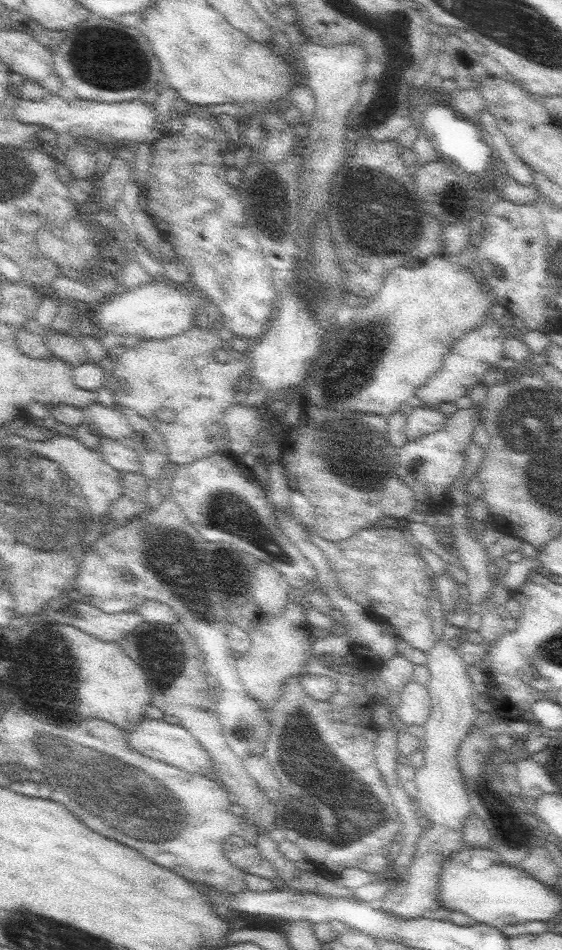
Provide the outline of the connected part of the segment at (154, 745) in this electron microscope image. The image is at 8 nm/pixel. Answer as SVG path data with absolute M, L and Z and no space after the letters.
M145 718L137 726L133 726L133 730L125 730L125 738L131 744L131 748L141 752L143 756L149 756L153 760L161 760L165 764L177 766L177 768L193 774L193 776L201 774L201 776L217 778L215 776L215 764L213 764L211 756L207 756L205 748L185 728L181 728L173 720L155 720L155 718L149 720L149 718Z

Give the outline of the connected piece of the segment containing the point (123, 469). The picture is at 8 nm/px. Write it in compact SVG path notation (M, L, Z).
M101 436L99 452L103 454L105 462L119 474L139 474L141 470L139 454L133 448L129 448L125 442L115 442Z

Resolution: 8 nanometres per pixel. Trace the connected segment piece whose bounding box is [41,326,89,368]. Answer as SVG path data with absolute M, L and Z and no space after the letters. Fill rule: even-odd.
M47 326L45 330L41 330L43 334L43 340L47 342L47 348L53 352L53 356L69 362L71 366L81 366L89 360L81 340L77 340L75 332L65 332L65 334L57 334L57 332L51 332L51 328Z

